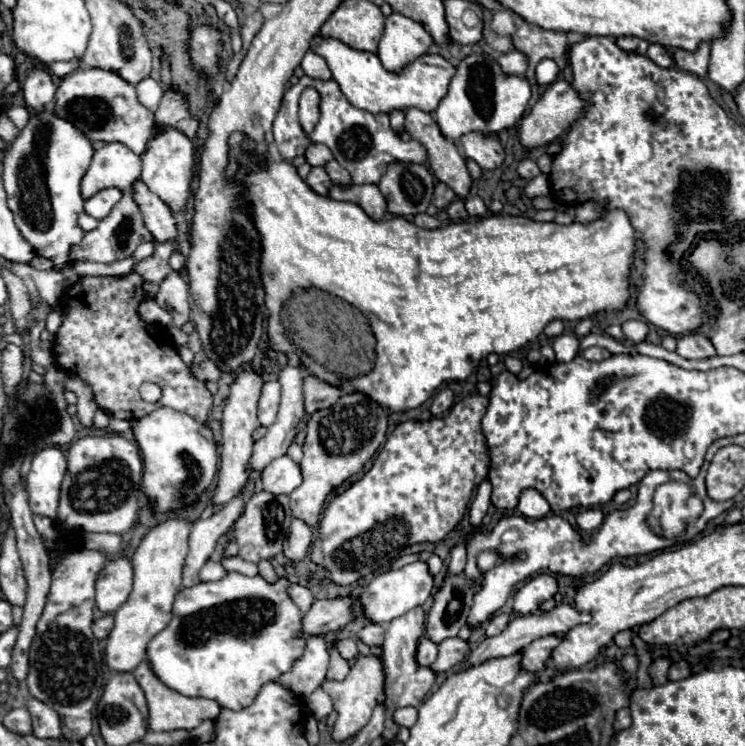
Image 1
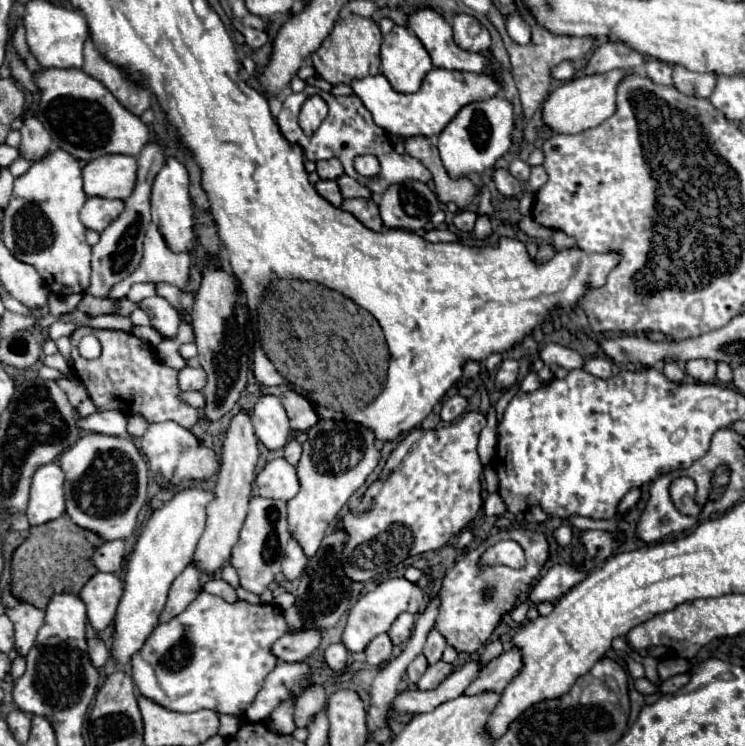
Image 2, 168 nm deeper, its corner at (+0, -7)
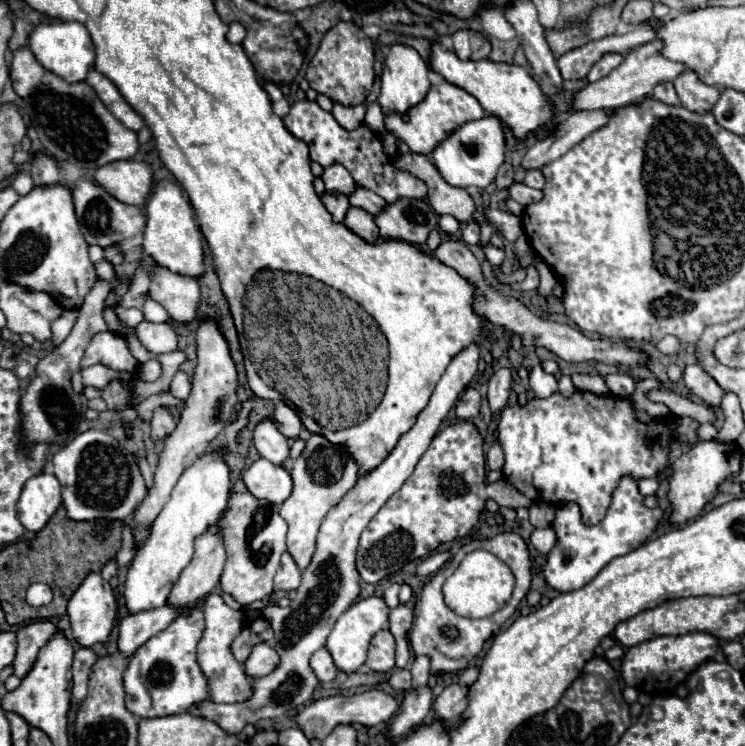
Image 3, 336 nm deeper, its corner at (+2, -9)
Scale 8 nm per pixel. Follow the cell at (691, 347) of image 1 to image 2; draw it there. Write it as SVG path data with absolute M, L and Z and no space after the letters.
M699 358L699 360L689 360L685 366L685 372L701 384L711 384L715 382L715 368L717 364L713 360Z

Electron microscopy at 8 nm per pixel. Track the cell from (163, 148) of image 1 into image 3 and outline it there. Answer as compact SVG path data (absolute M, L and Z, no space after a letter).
M169 178L155 182L153 192L147 200L145 216L147 216L145 238L143 238L145 254L149 254L157 264L169 268L171 272L197 278L203 272L203 240L199 226L193 218L193 208L187 196L183 194L179 182Z

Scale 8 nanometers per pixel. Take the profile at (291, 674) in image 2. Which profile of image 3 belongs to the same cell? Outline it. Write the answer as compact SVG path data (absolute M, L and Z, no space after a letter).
M209 594L203 602L205 612L205 632L197 646L197 660L209 678L209 694L213 702L245 702L253 696L253 682L245 668L231 656L229 644L233 642L233 636L241 630L241 624L245 620L245 614L241 610L233 610L225 604L225 600L219 594Z

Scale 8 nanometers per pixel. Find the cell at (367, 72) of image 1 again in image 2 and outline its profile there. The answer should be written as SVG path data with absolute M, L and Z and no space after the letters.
M433 68L425 76L421 90L415 94L397 94L395 90L391 90L383 74L353 80L351 88L361 98L361 102L371 110L375 124L387 130L387 134L401 136L401 138L411 138L411 136L433 138L443 132L443 128L457 116L457 112L463 106L467 106L467 102L493 98L501 90L501 82L493 80L487 74L463 74L457 70Z

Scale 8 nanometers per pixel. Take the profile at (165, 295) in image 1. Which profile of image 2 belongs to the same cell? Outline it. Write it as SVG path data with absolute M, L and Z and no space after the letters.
M161 296L145 298L139 302L139 308L143 308L151 318L151 328L155 328L163 338L175 338L179 328L179 314L177 310Z

